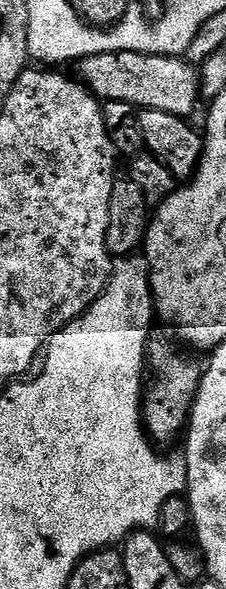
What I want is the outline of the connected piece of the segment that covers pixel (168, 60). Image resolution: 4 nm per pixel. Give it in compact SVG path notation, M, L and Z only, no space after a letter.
M118 51L102 55L88 55L86 59L76 60L76 67L76 78L88 91L93 92L93 96L98 101L105 103L123 101L134 109L159 109L163 113L189 117L192 116L192 111L196 109L197 103L199 104L201 99L201 81L198 68L176 55L144 55L143 53Z

